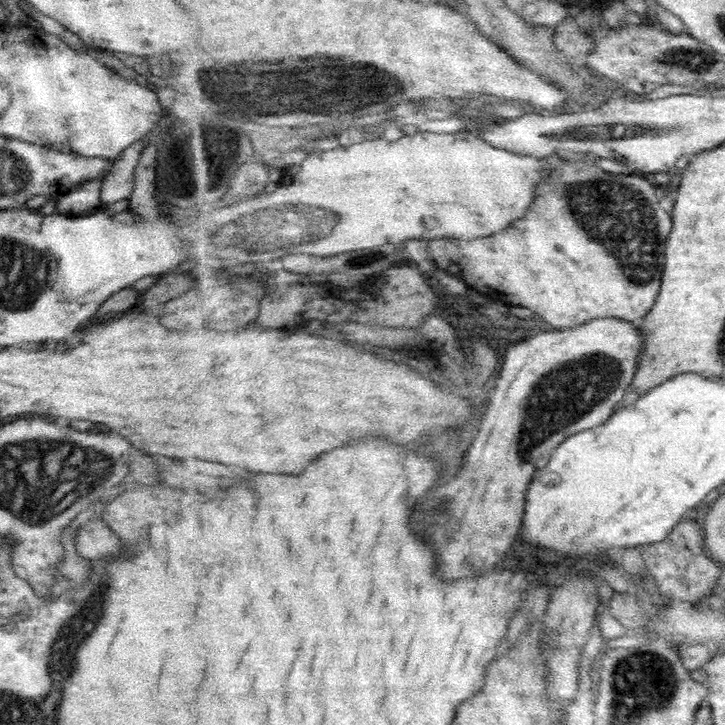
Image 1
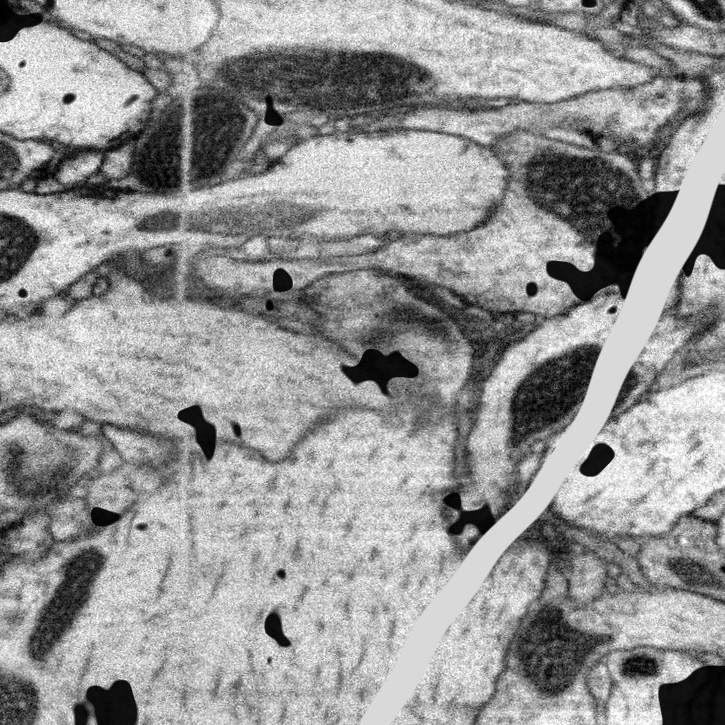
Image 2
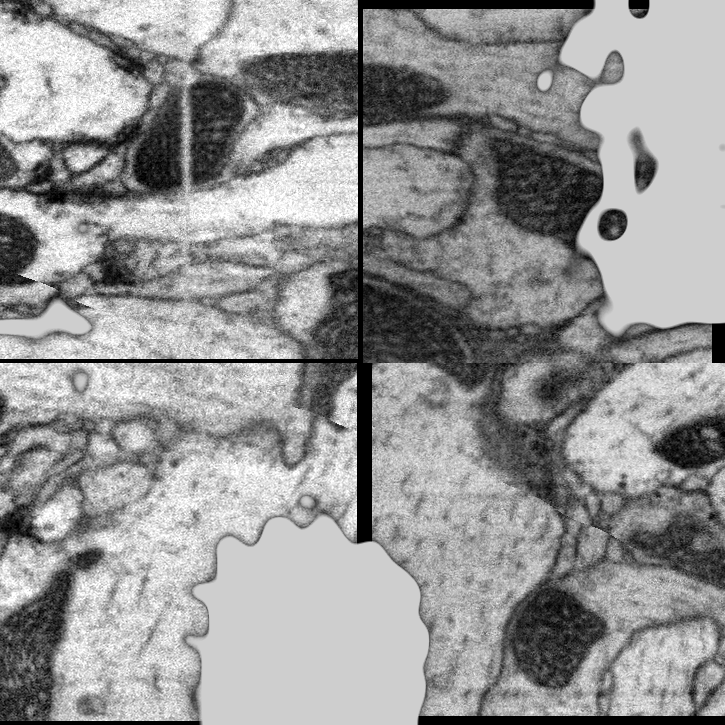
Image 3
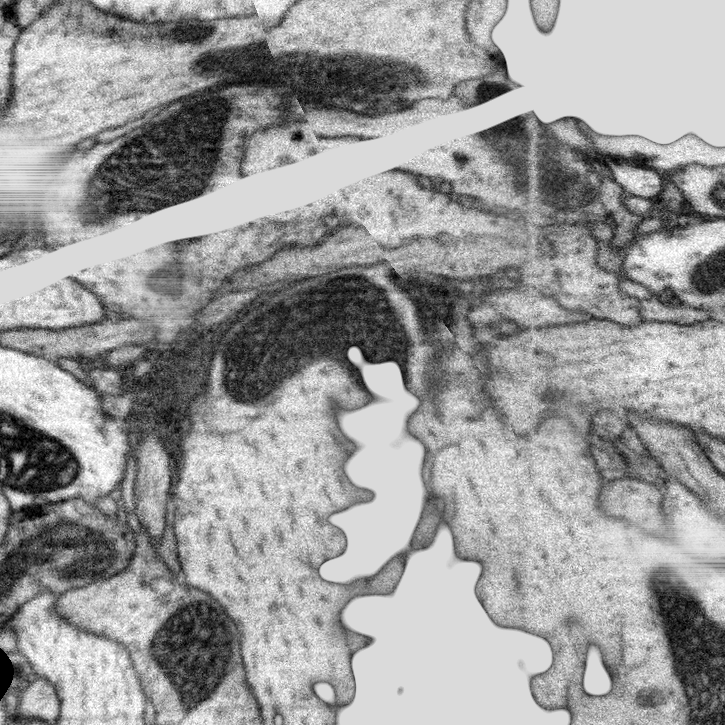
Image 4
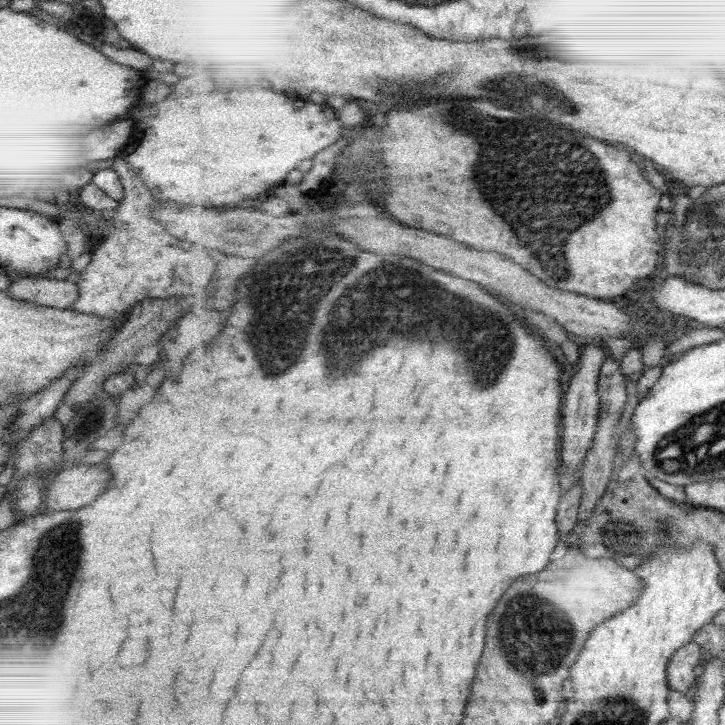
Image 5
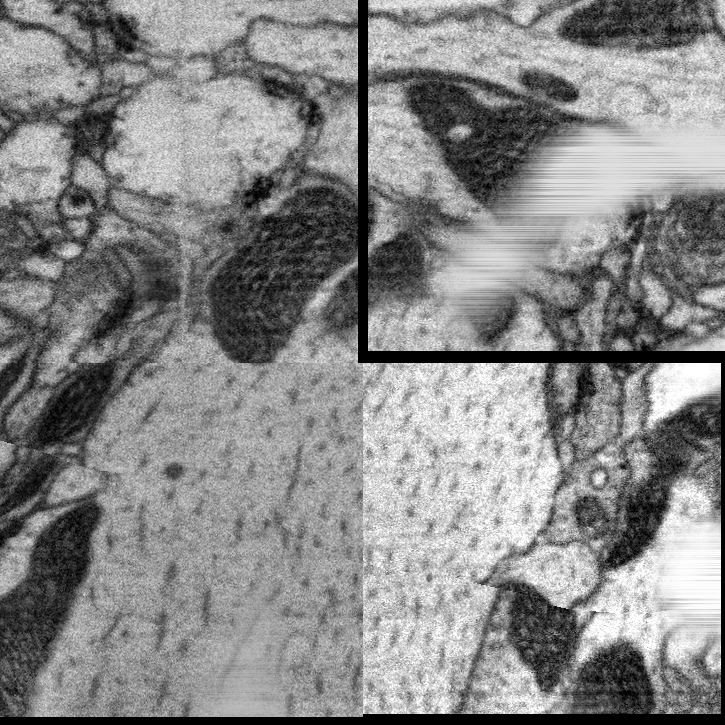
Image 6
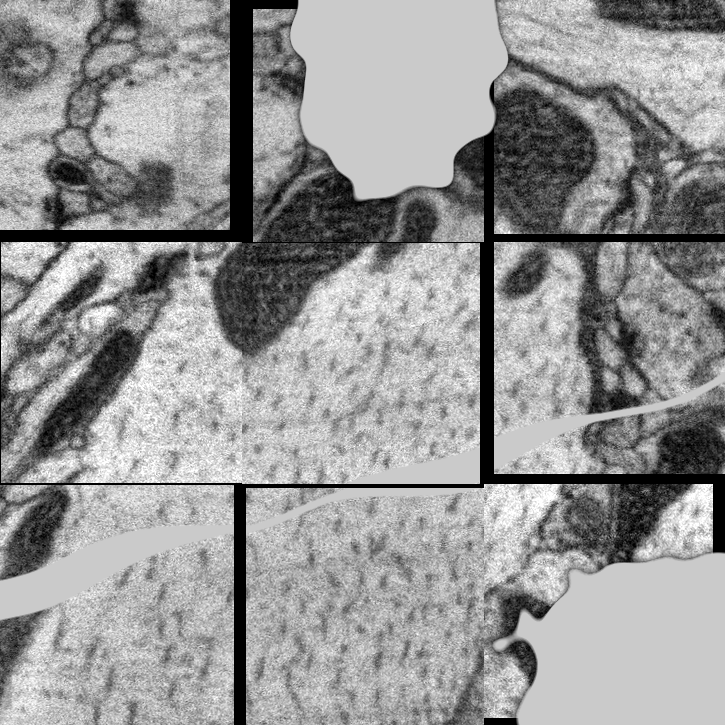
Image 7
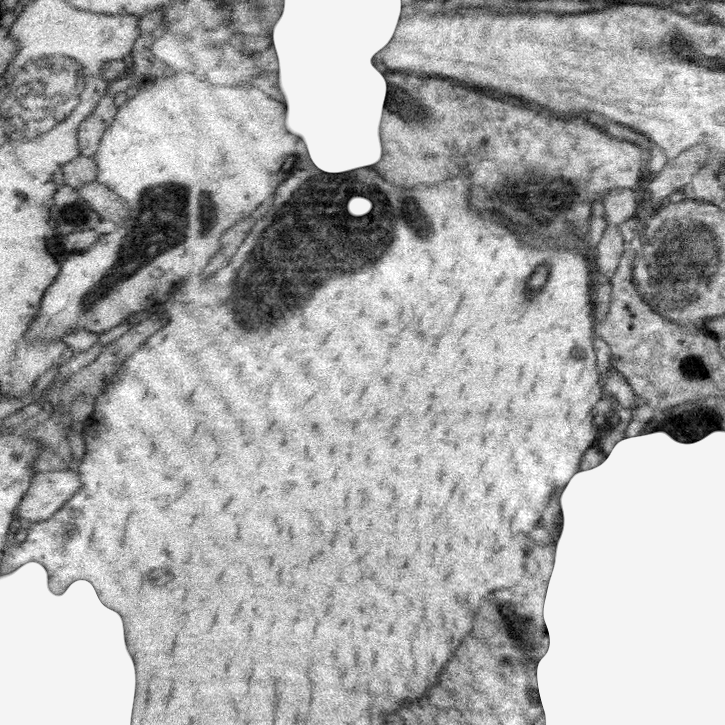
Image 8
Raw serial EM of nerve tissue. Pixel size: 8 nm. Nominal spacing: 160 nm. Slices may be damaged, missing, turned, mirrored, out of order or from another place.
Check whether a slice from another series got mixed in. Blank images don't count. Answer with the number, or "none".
none

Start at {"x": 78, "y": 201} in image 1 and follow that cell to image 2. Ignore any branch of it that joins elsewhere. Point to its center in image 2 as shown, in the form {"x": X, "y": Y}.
{"x": 76, "y": 166}

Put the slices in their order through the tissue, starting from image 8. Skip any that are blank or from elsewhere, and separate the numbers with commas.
8, 7, 6, 5, 4, 3, 2, 1

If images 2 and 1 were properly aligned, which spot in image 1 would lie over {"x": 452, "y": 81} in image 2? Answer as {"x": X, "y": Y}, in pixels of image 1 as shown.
{"x": 452, "y": 88}

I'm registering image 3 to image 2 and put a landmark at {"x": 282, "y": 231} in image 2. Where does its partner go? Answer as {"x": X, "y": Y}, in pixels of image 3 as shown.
{"x": 285, "y": 233}

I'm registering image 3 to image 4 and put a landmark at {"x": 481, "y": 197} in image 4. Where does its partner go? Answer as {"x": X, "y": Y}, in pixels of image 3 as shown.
{"x": 237, "y": 172}

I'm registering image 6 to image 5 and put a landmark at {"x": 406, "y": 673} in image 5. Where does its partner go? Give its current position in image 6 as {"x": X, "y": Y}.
{"x": 413, "y": 664}

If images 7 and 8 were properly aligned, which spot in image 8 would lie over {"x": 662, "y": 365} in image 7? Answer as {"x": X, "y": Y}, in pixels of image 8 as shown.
{"x": 652, "y": 377}

